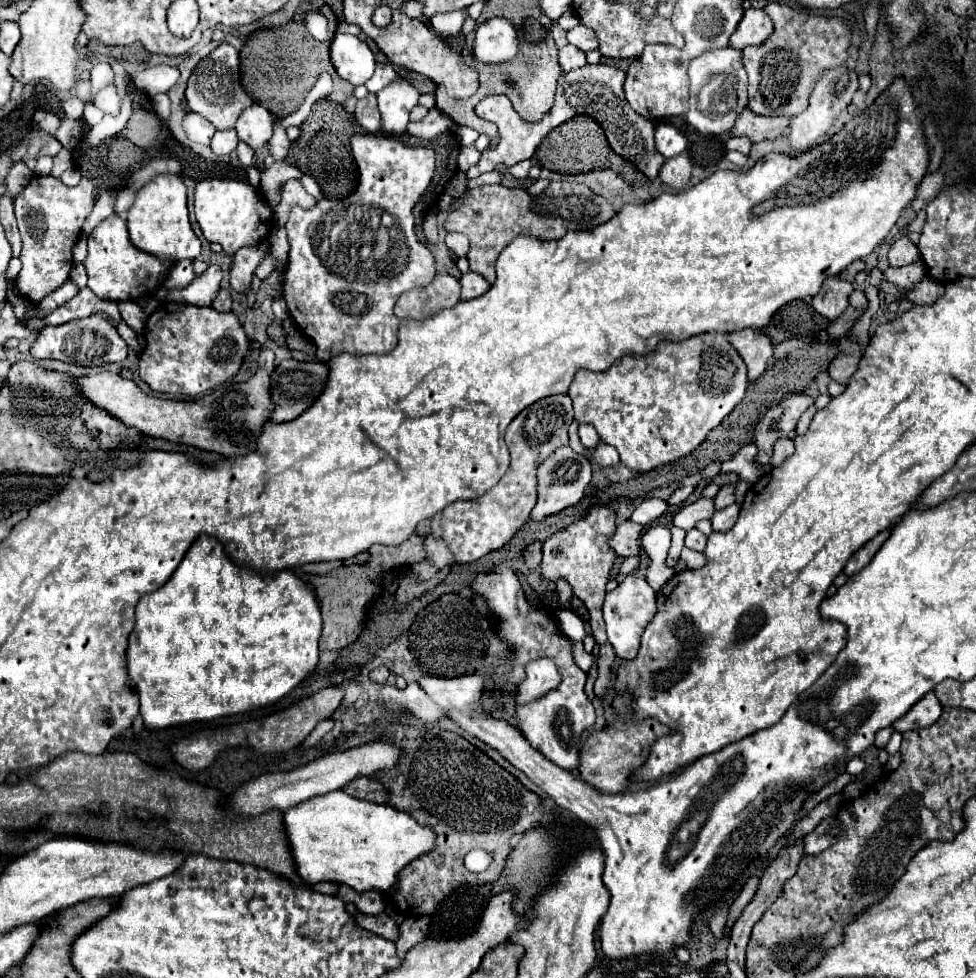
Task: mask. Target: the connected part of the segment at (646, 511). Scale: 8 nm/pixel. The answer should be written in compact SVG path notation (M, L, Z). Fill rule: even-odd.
M646 498L632 514L632 522L642 524L642 526L650 526L652 522L656 522L664 512L666 512L668 504L660 498Z

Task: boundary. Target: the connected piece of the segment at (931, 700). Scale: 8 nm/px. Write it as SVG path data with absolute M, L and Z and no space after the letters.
M928 692L900 720L896 720L892 728L896 728L898 732L906 732L912 728L926 728L928 724L934 724L936 718L940 718L940 712L942 712L940 702L936 700L934 692Z

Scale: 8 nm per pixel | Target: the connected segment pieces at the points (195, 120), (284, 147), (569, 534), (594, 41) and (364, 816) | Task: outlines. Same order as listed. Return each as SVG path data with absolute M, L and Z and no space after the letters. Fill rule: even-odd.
M188 112L182 120L182 128L186 132L186 136L192 140L192 142L198 142L198 144L210 144L216 128L212 128L212 124L200 116L200 114L194 114L194 112Z
M276 126L276 132L274 132L272 138L269 140L268 152L274 160L282 160L290 148L290 140L286 136L286 130L282 126Z
M592 504L588 514L576 522L572 522L570 526L558 530L556 534L552 534L546 542L544 542L544 558L540 564L542 570L542 578L544 580L566 580L572 588L572 594L576 598L580 598L588 612L590 612L590 626L592 626L592 636L596 640L596 644L600 646L598 652L598 678L594 682L594 694L596 698L602 702L608 686L612 684L612 664L614 664L614 650L608 644L606 638L606 628L604 628L604 620L602 620L602 602L604 602L604 594L606 594L606 582L610 578L610 570L612 564L616 562L616 552L610 548L610 538L616 532L616 512L606 506L606 504Z
M578 24L578 26L574 26L574 28L568 32L568 42L574 44L576 48L580 48L582 52L598 50L598 46L600 46L596 34L594 34L590 28L586 28L584 24Z
M344 790L310 798L306 802L300 802L300 806L292 806L292 810L284 812L284 826L288 840L292 840L292 856L296 856L298 872L308 884L338 882L354 888L356 892L392 892L392 888L398 886L396 880L400 880L402 868L412 860L432 852L436 846L434 830L418 824L408 812L402 812L390 804L374 804L352 798Z

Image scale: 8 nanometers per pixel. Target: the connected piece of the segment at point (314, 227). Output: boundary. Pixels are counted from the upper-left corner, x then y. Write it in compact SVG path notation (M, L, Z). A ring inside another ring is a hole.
M352 134L350 150L358 170L358 186L354 194L342 200L322 198L312 210L292 208L286 222L290 242L288 264L284 270L283 298L290 318L316 344L316 356L322 362L348 352L356 356L386 354L396 344L388 344L388 308L400 292L420 288L432 282L436 274L432 252L414 234L412 208L426 192L434 174L434 150L430 146L414 148L398 140L398 136Z

